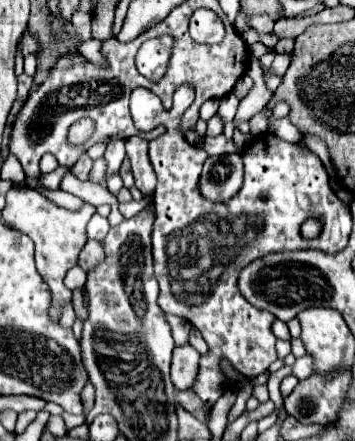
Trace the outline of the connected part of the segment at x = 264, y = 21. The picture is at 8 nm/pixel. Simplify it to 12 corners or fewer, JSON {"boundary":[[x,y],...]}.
{"boundary":[[255,16],[249,20],[259,36],[273,32],[269,16]]}

